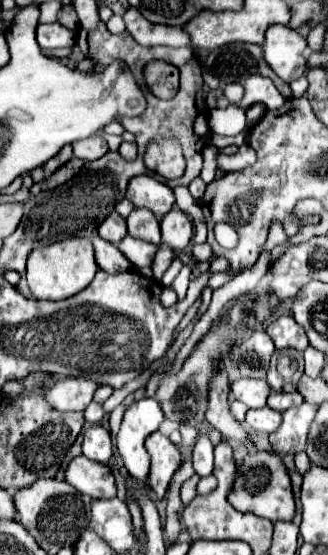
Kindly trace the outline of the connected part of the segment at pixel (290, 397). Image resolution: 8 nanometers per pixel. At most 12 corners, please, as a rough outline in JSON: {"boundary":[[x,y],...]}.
{"boundary":[[275,393],[267,405],[279,413],[299,407],[303,397],[293,393]]}

